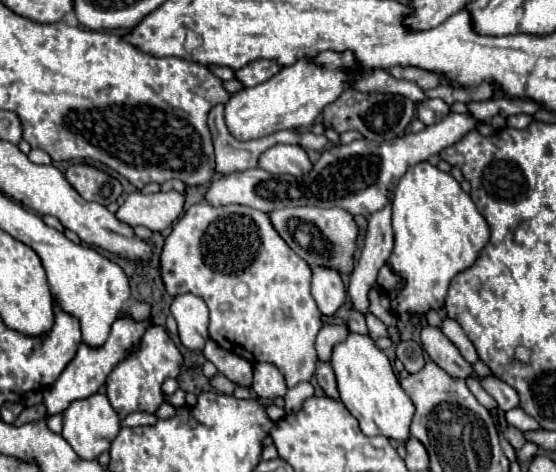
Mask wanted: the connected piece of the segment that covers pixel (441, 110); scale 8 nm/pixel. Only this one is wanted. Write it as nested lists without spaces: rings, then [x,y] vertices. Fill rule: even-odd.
[[[424,99],[422,103],[418,103],[418,119],[424,125],[434,125],[436,121],[444,119],[448,113],[450,113],[450,107],[442,99]]]

